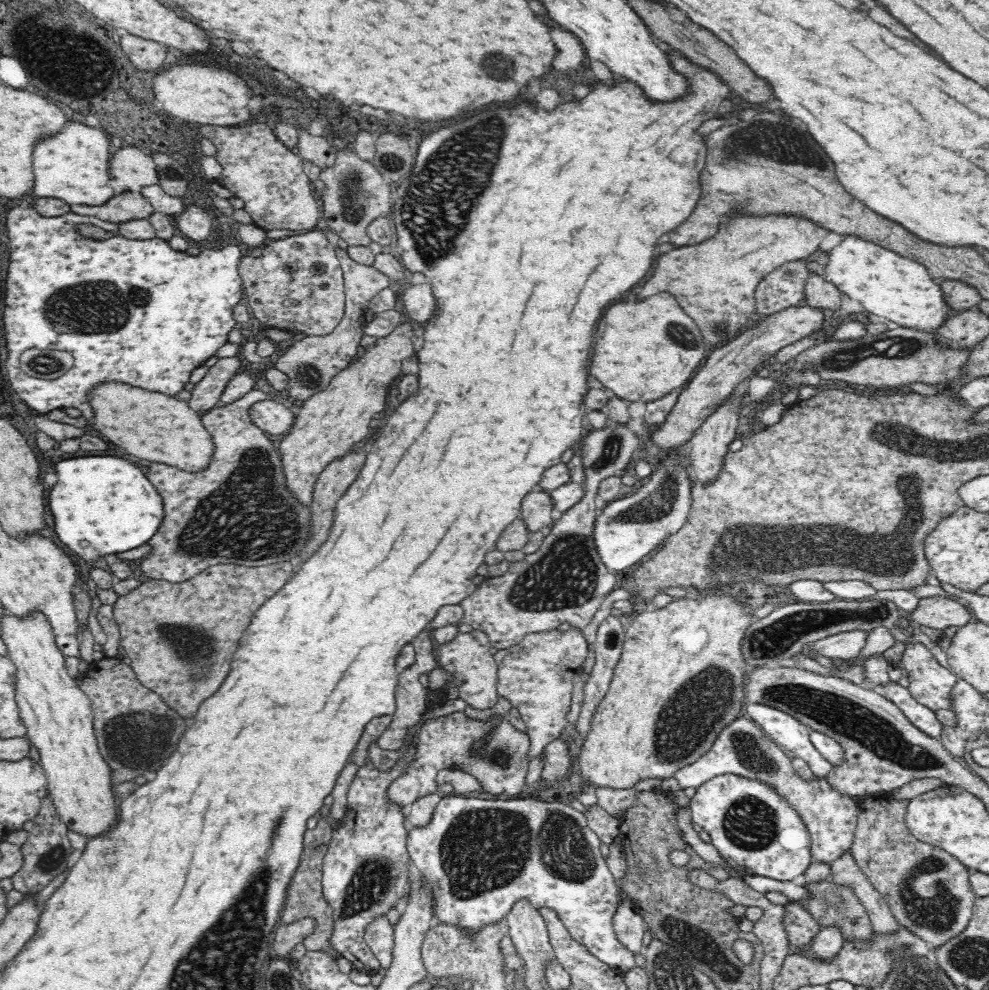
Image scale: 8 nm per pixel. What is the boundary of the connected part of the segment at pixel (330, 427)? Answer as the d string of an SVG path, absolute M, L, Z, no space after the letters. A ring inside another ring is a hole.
M403 321L394 332L390 332L388 336L378 339L373 347L367 348L368 350L363 358L350 364L348 368L334 376L324 390L309 396L303 402L302 407L295 412L293 423L287 430L286 436L280 440L278 450L285 487L302 506L309 506L311 503L313 486L320 472L326 466L330 466L332 462L342 460L344 456L348 456L352 452L354 444L358 444L370 434L370 420L373 419L374 414L385 409L386 392L388 392L390 382L400 376L402 360L406 356L415 354L412 345L412 331L412 327Z

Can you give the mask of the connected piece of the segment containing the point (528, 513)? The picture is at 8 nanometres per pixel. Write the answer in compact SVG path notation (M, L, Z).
M532 490L520 505L520 516L529 532L548 530L553 523L552 519L553 502L548 492Z

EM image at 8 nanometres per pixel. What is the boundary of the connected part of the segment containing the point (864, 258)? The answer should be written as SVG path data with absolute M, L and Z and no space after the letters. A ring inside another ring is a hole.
M846 236L846 239L840 245L835 246L833 250L830 250L829 253L831 254L829 256L830 264L828 264L824 275L826 280L836 285L840 292L848 294L852 300L856 298L856 302L860 302L864 310L868 310L876 316L882 316L882 318L894 322L900 328L912 328L919 331L930 330L934 333L955 314L952 307L948 305L948 301L944 299L940 285L934 281L927 269L916 261L855 236Z

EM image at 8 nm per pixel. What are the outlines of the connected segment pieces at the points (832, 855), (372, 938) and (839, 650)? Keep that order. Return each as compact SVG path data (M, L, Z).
M748 716L736 717L720 732L712 742L712 748L698 757L692 764L682 766L674 774L678 786L698 788L707 780L726 773L736 773L754 777L774 785L798 811L812 835L811 853L814 861L831 863L845 850L850 848L857 827L859 808L850 796L844 796L834 790L823 777L802 780L793 773L790 758L758 727L754 719Z
M386 913L376 915L365 928L364 940L378 961L378 969L384 970L384 972L392 964L394 930L394 925L390 923Z
M848 630L822 638L812 649L828 658L848 660L860 656L873 630Z

